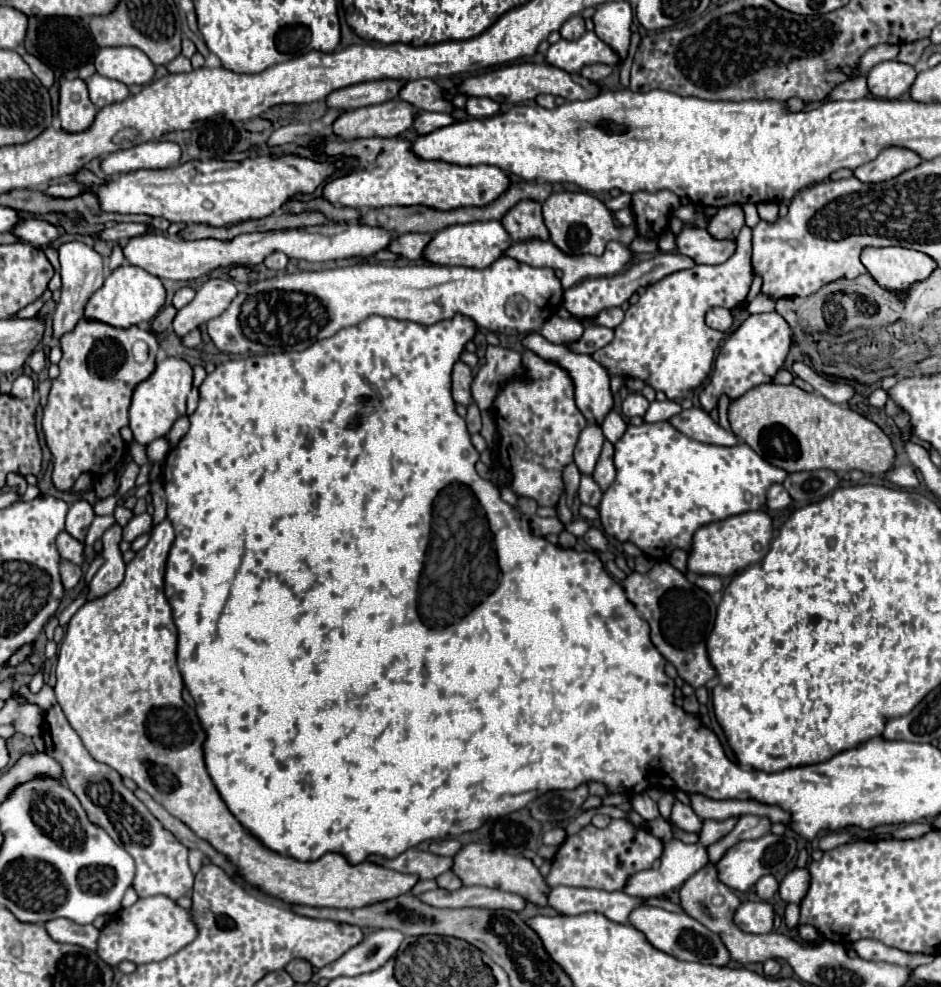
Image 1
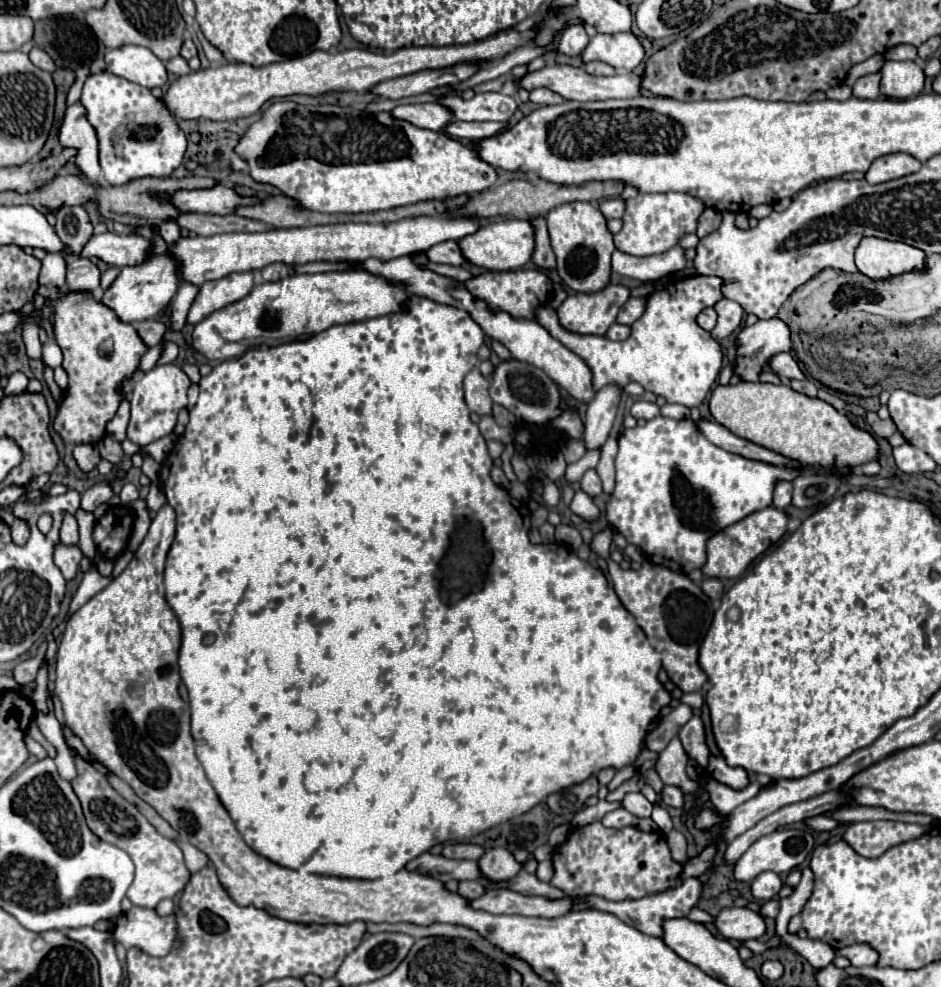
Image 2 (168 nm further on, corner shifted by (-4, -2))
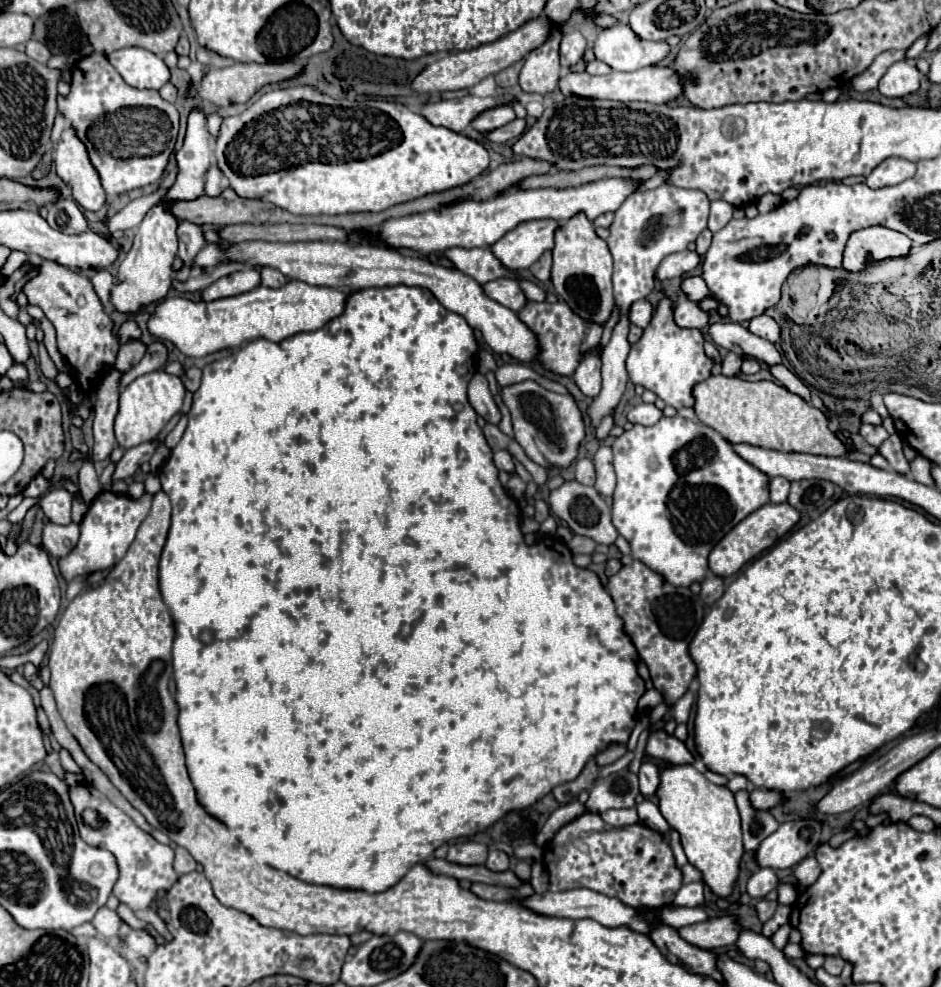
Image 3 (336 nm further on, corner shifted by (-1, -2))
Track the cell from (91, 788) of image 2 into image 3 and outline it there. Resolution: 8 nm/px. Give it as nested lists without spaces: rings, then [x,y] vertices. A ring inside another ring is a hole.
[[[85,785],[69,789],[71,803],[75,807],[75,817],[79,825],[81,837],[93,845],[103,847],[111,851],[117,857],[119,863],[119,879],[115,883],[113,895],[133,909],[133,913],[143,919],[145,923],[151,923],[167,941],[171,939],[169,931],[165,929],[163,921],[149,921],[149,905],[157,897],[159,891],[169,891],[173,883],[179,879],[179,875],[173,869],[173,849],[169,845],[161,845],[153,835],[141,831],[129,815],[125,815],[119,807],[115,807],[101,791],[87,789]]]

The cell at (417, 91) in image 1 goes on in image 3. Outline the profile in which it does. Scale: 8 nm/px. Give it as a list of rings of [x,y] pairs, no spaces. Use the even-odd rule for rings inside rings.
[[[503,103],[503,105],[497,105],[497,107],[491,107],[483,113],[479,113],[473,121],[471,121],[471,127],[479,133],[483,131],[491,131],[495,127],[501,127],[503,123],[509,123],[511,119],[515,119],[515,111],[509,103]]]

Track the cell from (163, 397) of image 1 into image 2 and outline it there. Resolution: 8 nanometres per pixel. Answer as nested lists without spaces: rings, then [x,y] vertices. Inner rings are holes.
[[[174,363],[158,365],[154,369],[150,369],[148,373],[144,373],[142,377],[138,377],[134,383],[134,389],[130,393],[132,413],[130,413],[130,421],[128,421],[128,429],[126,429],[128,439],[132,443],[144,447],[148,443],[154,443],[154,441],[170,435],[174,431],[178,411],[188,405],[188,397],[186,397],[188,387],[190,387],[188,375]]]

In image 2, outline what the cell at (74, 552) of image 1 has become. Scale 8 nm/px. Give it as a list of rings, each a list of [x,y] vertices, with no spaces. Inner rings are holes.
[[[64,513],[64,521],[60,527],[60,541],[66,545],[76,545],[78,543],[78,523],[74,515]]]

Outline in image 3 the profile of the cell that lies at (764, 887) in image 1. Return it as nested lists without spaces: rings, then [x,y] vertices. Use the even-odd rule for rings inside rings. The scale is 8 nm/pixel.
[[[759,869],[757,873],[751,875],[747,883],[747,893],[753,899],[763,899],[769,891],[777,889],[777,885],[779,885],[779,877],[773,869]]]

